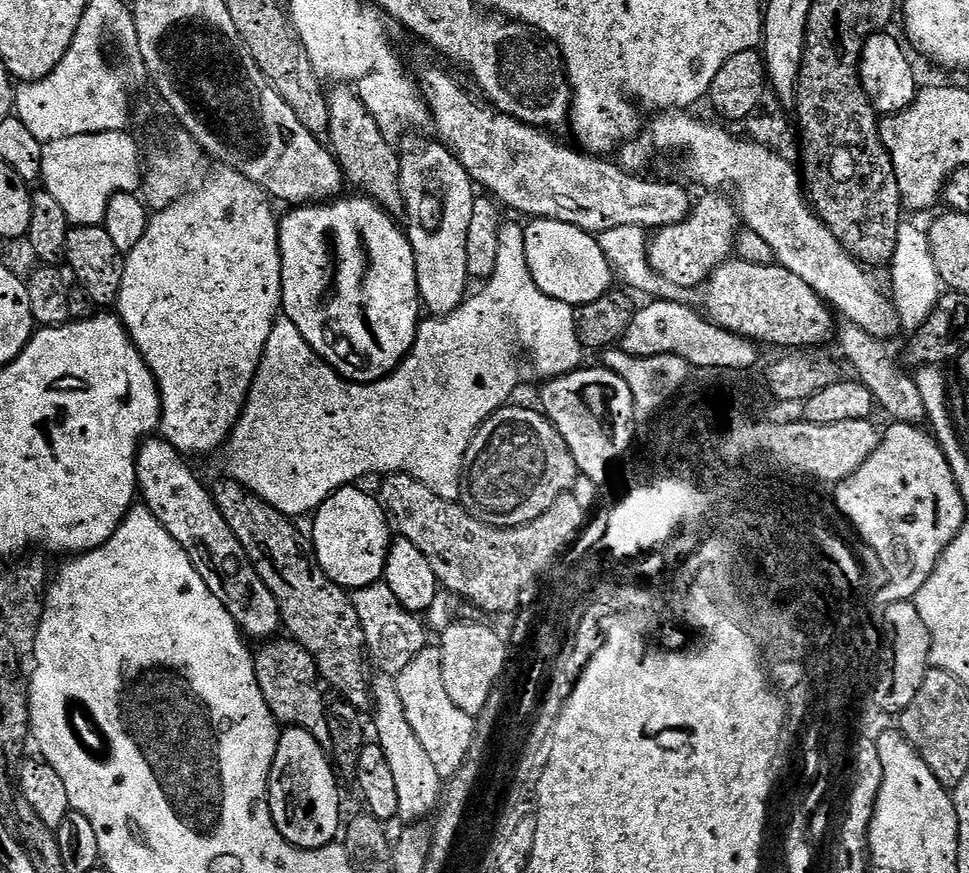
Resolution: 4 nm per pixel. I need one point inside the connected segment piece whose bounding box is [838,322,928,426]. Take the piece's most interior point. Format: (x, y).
(891, 387)

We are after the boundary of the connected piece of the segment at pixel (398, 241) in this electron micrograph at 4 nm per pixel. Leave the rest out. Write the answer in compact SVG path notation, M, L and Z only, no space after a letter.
M352 194L349 200L337 198L331 202L321 202L307 206L296 206L288 217L279 221L280 225L280 257L282 258L282 312L287 320L298 326L298 334L306 338L306 342L325 360L334 371L345 380L353 380L356 384L369 384L375 380L391 377L392 372L404 360L408 359L408 351L416 341L416 329L422 323L422 305L418 290L418 274L414 262L414 250L408 241L407 231L400 228L395 219L389 216L374 200L363 194Z

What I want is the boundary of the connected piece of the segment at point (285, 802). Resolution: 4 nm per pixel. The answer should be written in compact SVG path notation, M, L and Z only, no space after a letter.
M288 726L280 732L280 741L276 747L272 769L268 775L268 801L270 802L270 814L274 818L274 826L280 831L282 838L286 838L286 842L290 842L295 848L324 848L328 844L333 843L333 841L341 835L342 820L340 824L340 788L336 785L336 780L338 781L338 776L334 771L334 765L330 759L329 753L326 751L325 745L318 743L310 733L301 728Z

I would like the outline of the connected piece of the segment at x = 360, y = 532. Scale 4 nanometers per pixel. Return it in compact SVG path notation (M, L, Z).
M360 486L339 488L320 503L311 520L310 539L316 551L316 561L339 588L355 590L383 581L390 543L390 520L384 505L373 493L371 496L363 492Z

